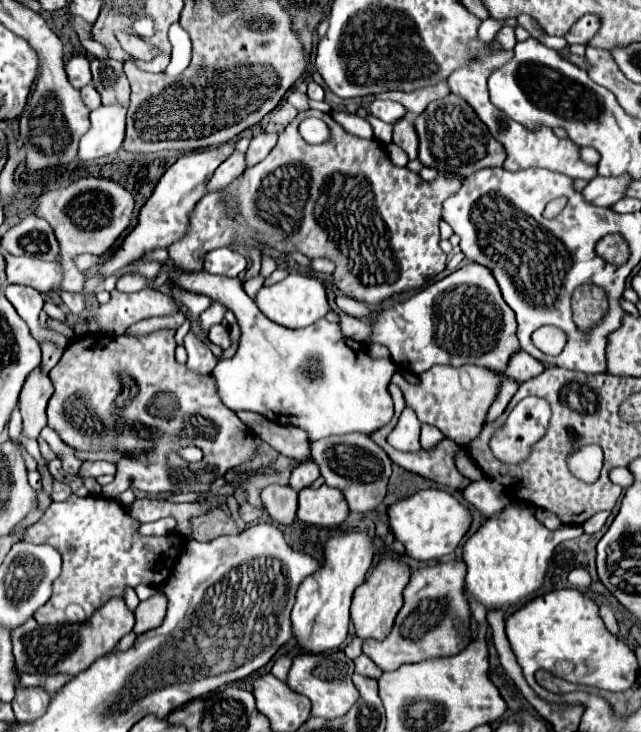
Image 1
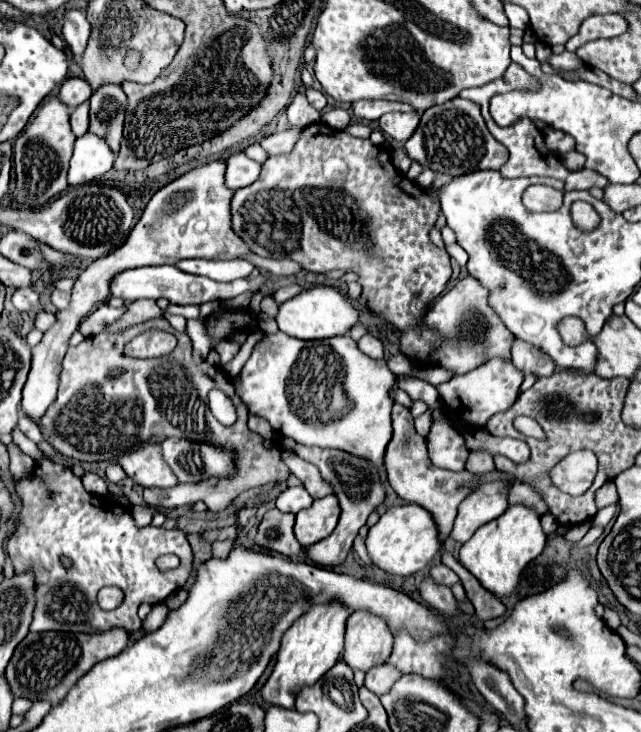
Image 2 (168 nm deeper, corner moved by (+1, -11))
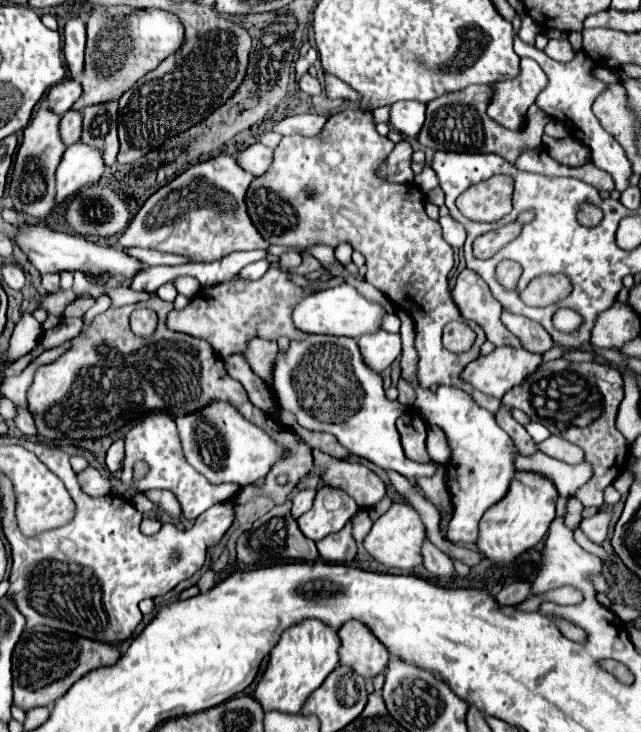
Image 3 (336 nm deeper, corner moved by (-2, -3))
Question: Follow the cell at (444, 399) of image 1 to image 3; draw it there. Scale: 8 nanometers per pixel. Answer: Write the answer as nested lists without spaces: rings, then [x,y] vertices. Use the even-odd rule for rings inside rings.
[[[495,348],[487,356],[479,356],[463,370],[463,380],[483,394],[501,398],[507,390],[521,384],[541,364],[543,356],[523,348]]]

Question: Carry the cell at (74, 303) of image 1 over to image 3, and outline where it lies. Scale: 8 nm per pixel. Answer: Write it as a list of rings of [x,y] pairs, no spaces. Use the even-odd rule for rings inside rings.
[[[43,274],[43,276],[41,276],[41,286],[43,286],[47,292],[57,292],[57,290],[61,290],[61,286],[59,286],[59,274]]]

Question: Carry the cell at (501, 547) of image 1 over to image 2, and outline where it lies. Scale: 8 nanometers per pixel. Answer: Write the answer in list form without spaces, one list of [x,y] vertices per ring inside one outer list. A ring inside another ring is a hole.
[[[516,504],[510,506],[500,518],[480,526],[476,534],[462,544],[460,562],[488,592],[494,592],[496,598],[504,598],[518,590],[524,568],[542,554],[544,546],[546,534],[540,526],[540,516],[530,508]]]

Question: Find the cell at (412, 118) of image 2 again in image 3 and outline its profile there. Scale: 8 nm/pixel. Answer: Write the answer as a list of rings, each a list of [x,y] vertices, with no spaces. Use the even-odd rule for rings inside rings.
[[[409,100],[409,102],[395,102],[391,106],[389,124],[397,132],[401,132],[409,138],[417,138],[423,122],[425,122],[425,106],[423,104],[415,102],[415,100]]]

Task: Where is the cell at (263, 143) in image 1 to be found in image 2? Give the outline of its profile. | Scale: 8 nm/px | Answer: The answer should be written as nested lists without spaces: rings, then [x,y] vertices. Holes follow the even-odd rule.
[[[290,128],[290,130],[284,130],[284,132],[276,132],[276,134],[268,136],[268,138],[264,138],[260,142],[260,146],[268,152],[268,156],[286,154],[286,152],[290,152],[294,148],[298,134],[300,134],[298,128]]]

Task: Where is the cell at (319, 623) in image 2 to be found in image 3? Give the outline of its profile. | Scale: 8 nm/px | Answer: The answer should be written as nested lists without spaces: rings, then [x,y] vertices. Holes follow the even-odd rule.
[[[303,620],[283,632],[281,640],[269,654],[267,668],[255,688],[253,698],[261,704],[263,712],[277,710],[285,714],[299,714],[307,696],[319,688],[331,670],[339,664],[339,636],[333,628],[319,620]]]

